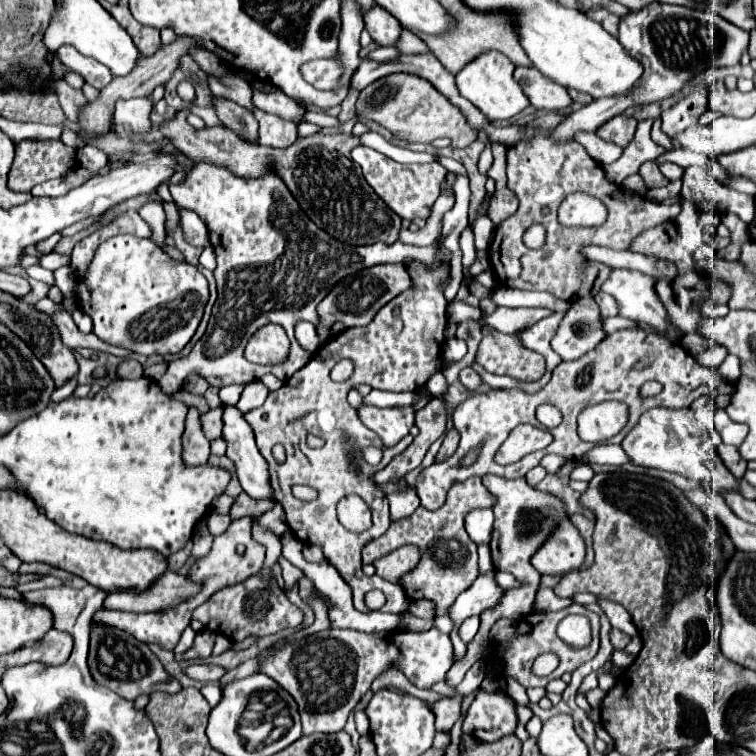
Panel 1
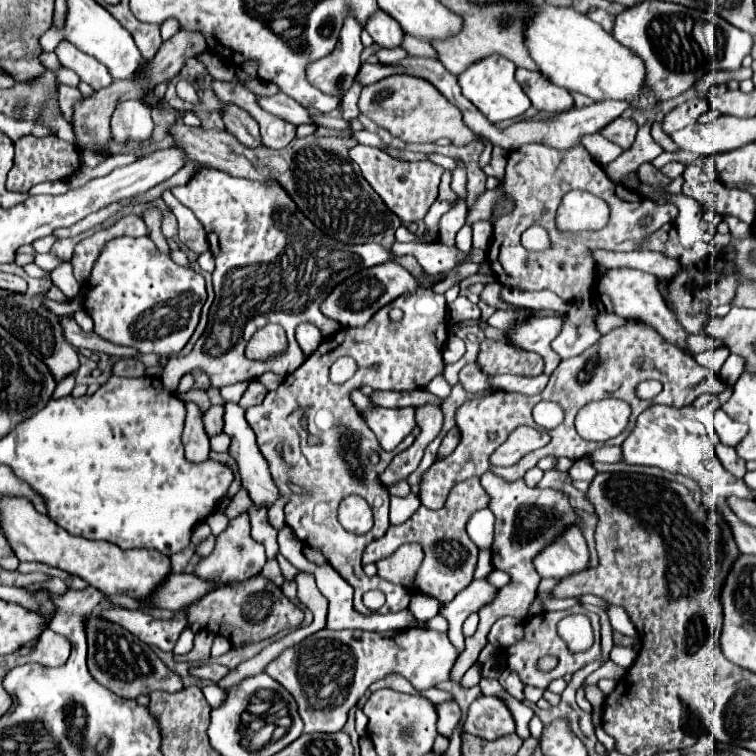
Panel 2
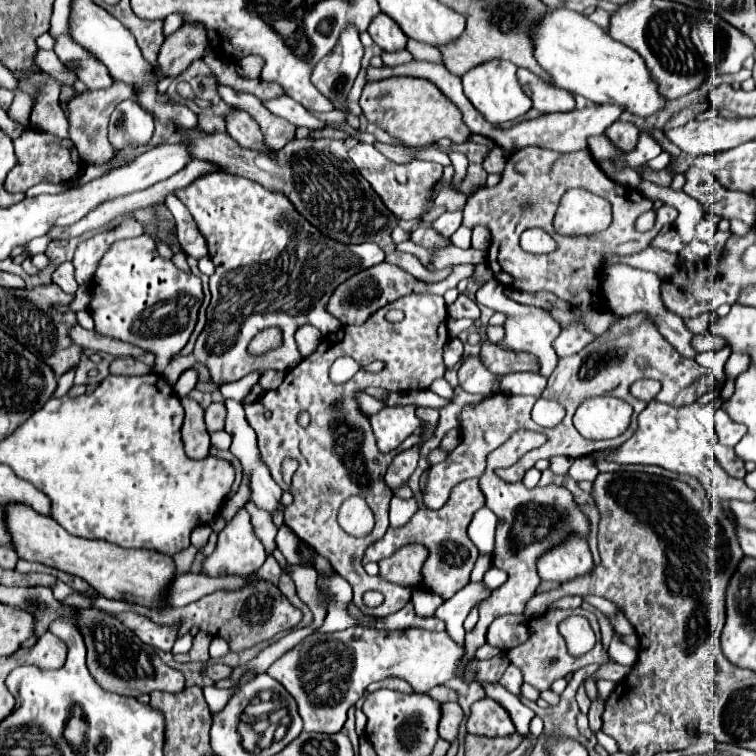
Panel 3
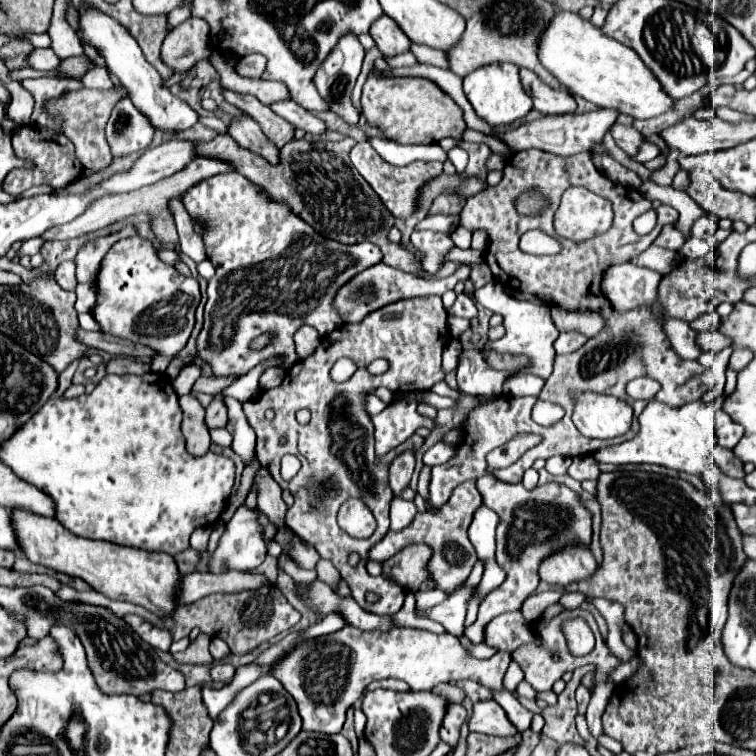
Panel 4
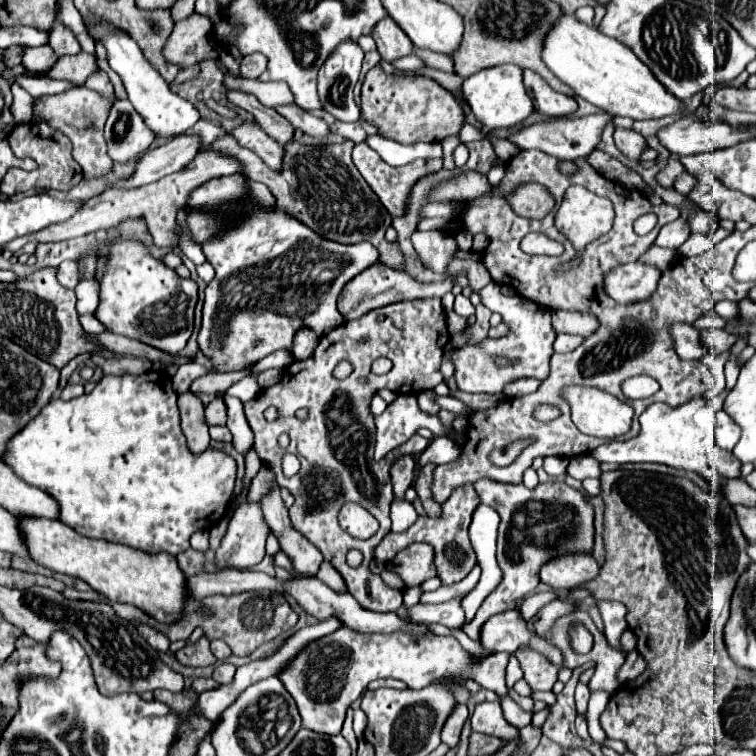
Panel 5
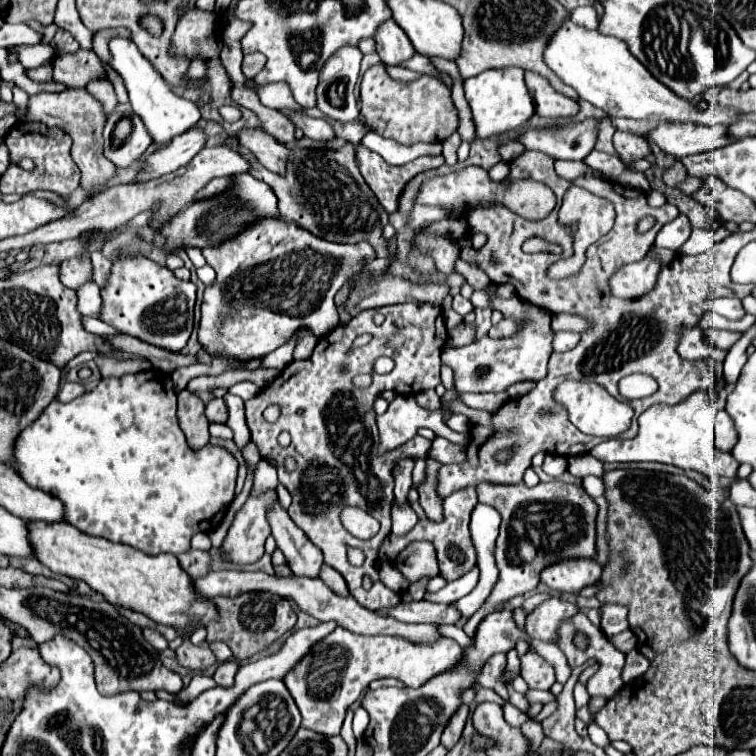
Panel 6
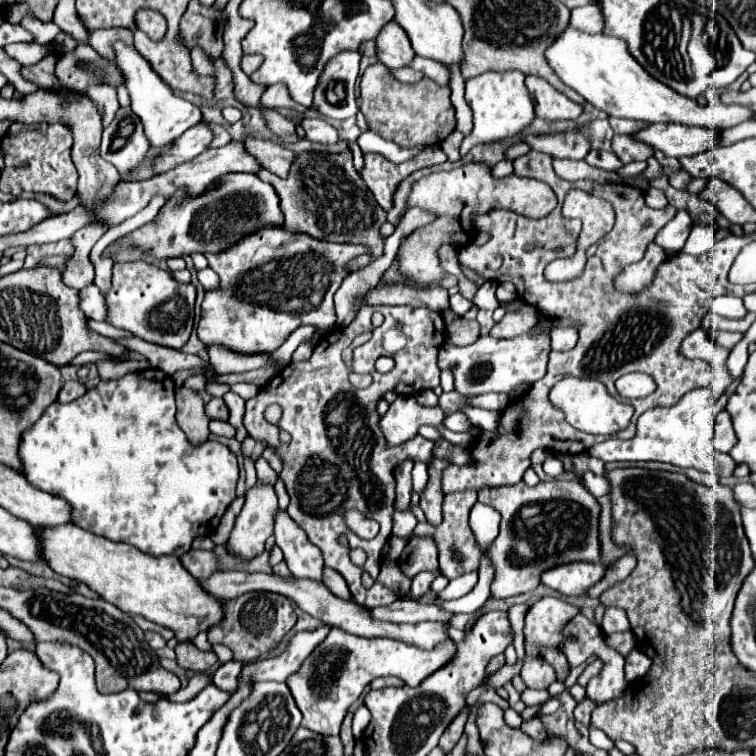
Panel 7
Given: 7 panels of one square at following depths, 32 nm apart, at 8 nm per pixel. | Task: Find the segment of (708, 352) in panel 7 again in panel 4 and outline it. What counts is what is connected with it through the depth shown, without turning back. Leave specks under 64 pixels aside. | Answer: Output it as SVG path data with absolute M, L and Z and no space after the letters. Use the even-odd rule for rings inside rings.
M666 320L664 322L664 332L668 334L672 348L676 350L676 354L683 360L696 360L702 350L696 344L696 336L698 332L694 332L688 322L682 320Z

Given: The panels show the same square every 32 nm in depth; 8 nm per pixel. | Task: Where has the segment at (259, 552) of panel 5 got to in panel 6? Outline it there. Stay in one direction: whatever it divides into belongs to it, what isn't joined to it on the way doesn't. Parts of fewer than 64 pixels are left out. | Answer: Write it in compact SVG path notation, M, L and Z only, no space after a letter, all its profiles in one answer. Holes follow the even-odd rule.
M266 490L260 496L248 496L222 544L226 560L232 560L236 564L252 564L264 554L264 542L272 534L268 510L274 502L276 490Z

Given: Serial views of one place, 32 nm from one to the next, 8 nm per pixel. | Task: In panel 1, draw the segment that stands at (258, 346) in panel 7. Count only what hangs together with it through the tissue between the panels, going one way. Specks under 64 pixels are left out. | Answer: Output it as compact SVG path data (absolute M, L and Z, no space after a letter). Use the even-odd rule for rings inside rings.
M198 162L184 184L170 186L170 194L180 206L194 210L208 228L208 238L218 262L214 270L218 300L212 308L206 334L194 344L192 352L186 358L168 362L168 370L162 376L162 388L168 394L178 392L182 380L192 372L198 372L210 386L218 388L248 384L268 372L286 380L310 360L310 354L304 352L294 338L294 326L300 320L320 326L322 320L316 308L344 276L384 262L402 262L404 258L416 258L430 270L448 268L452 260L452 252L440 242L430 246L402 242L394 242L392 246L380 242L368 246L342 244L308 220L284 182L272 172L264 178L248 180L234 176L226 168ZM270 322L280 324L290 338L288 360L274 366L252 364L244 358L246 342L258 328Z

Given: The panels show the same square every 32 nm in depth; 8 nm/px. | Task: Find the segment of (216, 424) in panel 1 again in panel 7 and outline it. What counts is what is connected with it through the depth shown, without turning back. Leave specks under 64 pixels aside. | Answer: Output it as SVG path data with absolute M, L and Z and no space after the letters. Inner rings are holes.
M212 398L206 404L206 414L208 414L208 418L218 418L218 420L228 420L228 416L230 416L228 406L224 404L222 398Z

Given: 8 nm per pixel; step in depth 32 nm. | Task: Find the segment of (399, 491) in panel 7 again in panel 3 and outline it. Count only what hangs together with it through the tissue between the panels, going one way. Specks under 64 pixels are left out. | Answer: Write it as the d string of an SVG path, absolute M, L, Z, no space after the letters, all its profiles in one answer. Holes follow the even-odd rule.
M414 446L410 450L400 452L392 460L392 464L390 464L388 472L386 472L386 484L392 490L398 490L400 486L404 486L410 480L412 472L416 470L416 464L418 464L418 450L420 450L420 446Z

